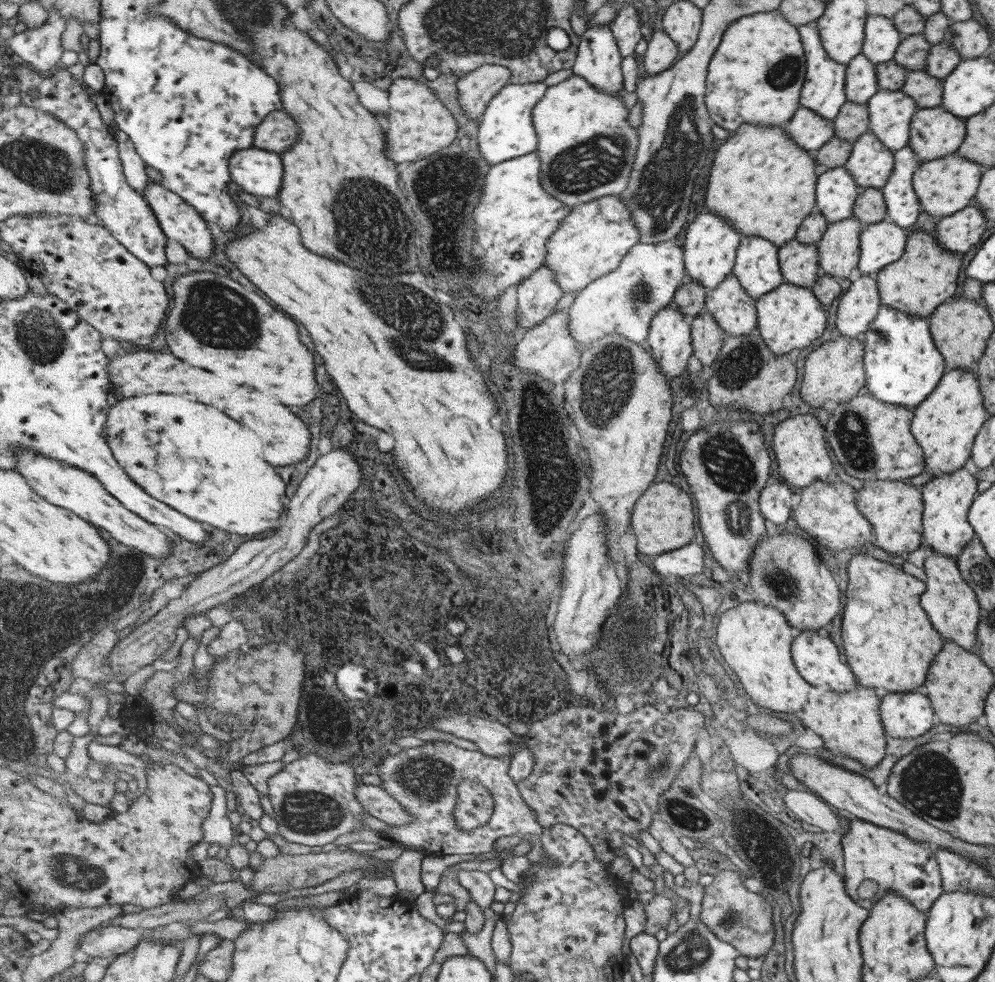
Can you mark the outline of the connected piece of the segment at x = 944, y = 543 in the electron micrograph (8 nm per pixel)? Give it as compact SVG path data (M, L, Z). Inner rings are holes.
M963 466L949 474L932 476L925 485L921 486L922 537L932 551L956 558L962 548L974 538L975 533L967 523L967 514L973 499L978 495L975 487L974 475L971 475Z

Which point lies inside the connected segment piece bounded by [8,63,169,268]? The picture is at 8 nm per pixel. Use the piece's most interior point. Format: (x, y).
(126, 212)

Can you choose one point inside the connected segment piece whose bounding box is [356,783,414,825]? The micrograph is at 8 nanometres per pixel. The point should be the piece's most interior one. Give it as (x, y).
(378, 802)

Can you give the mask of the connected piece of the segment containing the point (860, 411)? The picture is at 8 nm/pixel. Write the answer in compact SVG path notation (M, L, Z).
M862 389L858 394L852 396L849 400L844 400L835 407L830 407L831 416L827 420L827 426L824 430L824 439L826 446L831 448L831 454L839 462L845 474L858 478L859 480L897 480L902 478L912 478L921 472L929 472L924 466L922 450L915 442L913 435L910 433L909 425L912 419L911 410L894 404L886 404L875 400L872 396Z

